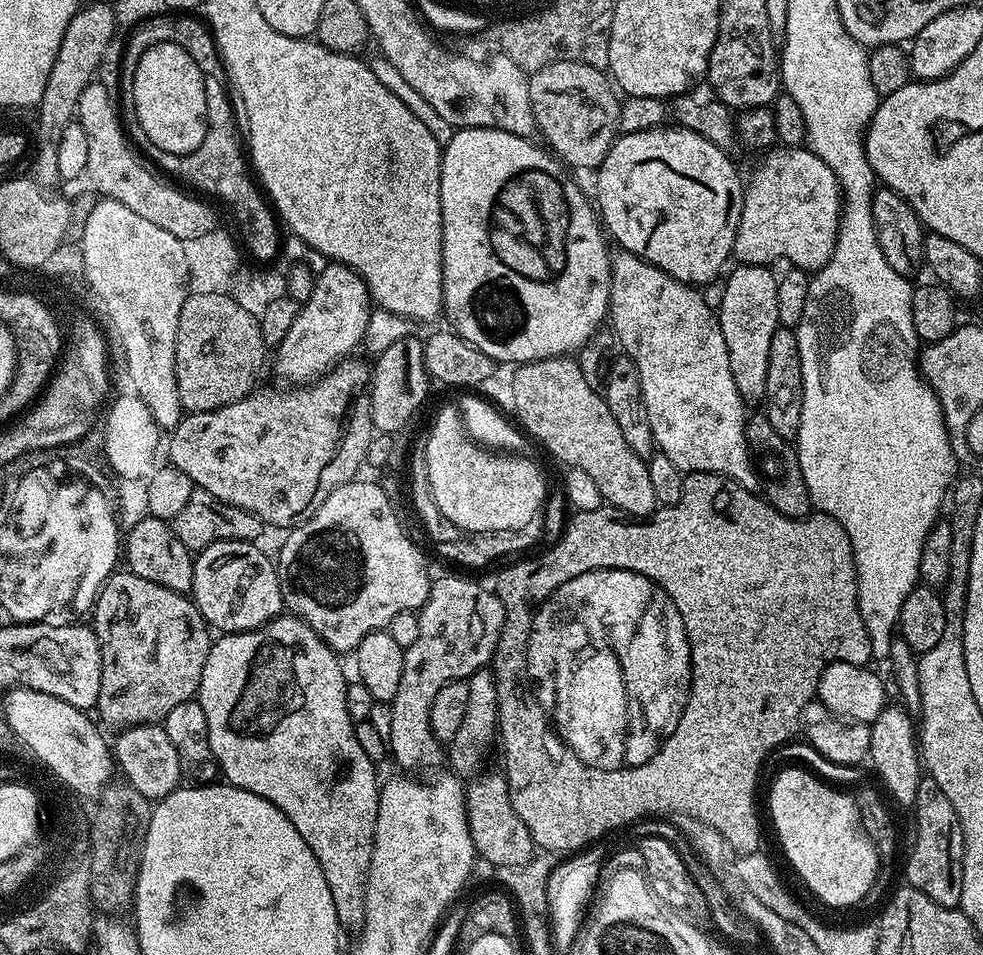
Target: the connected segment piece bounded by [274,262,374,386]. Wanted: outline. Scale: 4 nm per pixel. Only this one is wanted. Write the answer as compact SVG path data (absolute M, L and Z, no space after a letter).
M328 262L323 265L324 269L319 269L314 286L314 294L310 294L308 300L300 304L300 313L298 318L294 318L294 326L290 326L290 331L286 333L286 338L275 345L276 352L276 372L282 379L288 380L289 385L303 386L311 384L314 380L331 372L341 360L349 359L352 352L357 347L361 347L364 335L366 334L366 322L370 314L374 311L372 297L368 294L368 287L364 285L363 278L348 268L345 264Z

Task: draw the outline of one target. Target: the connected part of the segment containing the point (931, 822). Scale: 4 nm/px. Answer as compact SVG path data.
M927 774L921 775L914 811L918 842L914 850L907 853L908 865L904 868L904 880L943 907L955 908L962 898L964 873L964 839L958 814L954 814L954 806L950 806L950 798L946 798L942 786L938 786L938 782L934 782L934 778Z

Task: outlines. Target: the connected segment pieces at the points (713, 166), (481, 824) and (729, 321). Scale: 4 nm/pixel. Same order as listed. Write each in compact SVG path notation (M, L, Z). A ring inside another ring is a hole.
M661 126L659 128L651 128L645 132L639 130L631 130L613 140L612 149L606 154L606 158L600 164L596 176L596 196L594 192L594 200L598 205L598 215L602 221L603 227L606 229L607 235L620 243L619 247L626 252L633 252L635 256L641 256L646 262L650 262L656 268L661 268L666 274L670 274L678 282L683 284L691 284L693 286L701 286L700 284L708 284L720 271L725 271L724 263L733 259L732 247L734 246L734 238L738 234L738 222L742 218L742 206L744 205L744 189L745 181L740 180L740 176L736 173L736 168L732 165L732 156L722 151L718 146L714 146L714 142L710 142L706 138L702 138L702 134L694 134L690 130L679 126Z
M477 775L466 788L468 829L477 857L481 861L485 860L486 863L493 864L493 869L496 870L502 866L522 866L534 855L530 830L526 830L522 818L514 814L514 806L510 806L508 782L503 775L484 775Z
M740 264L736 266L736 269L732 273L727 273L728 281L724 284L724 293L720 296L720 308L718 304L718 319L720 321L720 329L722 330L722 338L726 338L726 350L730 354L730 370L732 371L732 377L734 378L734 386L738 386L740 391L740 398L745 402L763 401L764 391L766 390L766 366L770 366L770 338L774 338L776 329L781 327L780 319L778 318L778 286L776 285L778 276L777 273L772 273L771 267L763 264Z

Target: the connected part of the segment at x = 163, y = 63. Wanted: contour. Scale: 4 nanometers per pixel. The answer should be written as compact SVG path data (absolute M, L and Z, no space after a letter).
M162 42L142 54L134 73L135 120L159 149L186 155L202 145L208 130L204 79L202 70L180 45Z

